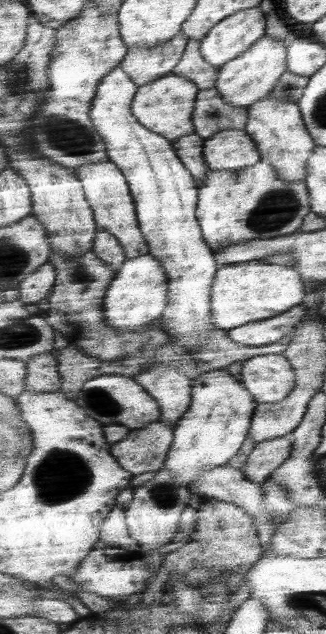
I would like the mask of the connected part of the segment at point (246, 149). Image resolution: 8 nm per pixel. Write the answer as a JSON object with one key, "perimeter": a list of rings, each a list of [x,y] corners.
{"perimeter":[[[228,129],[207,139],[205,157],[211,171],[249,169],[264,159],[247,129]]]}

